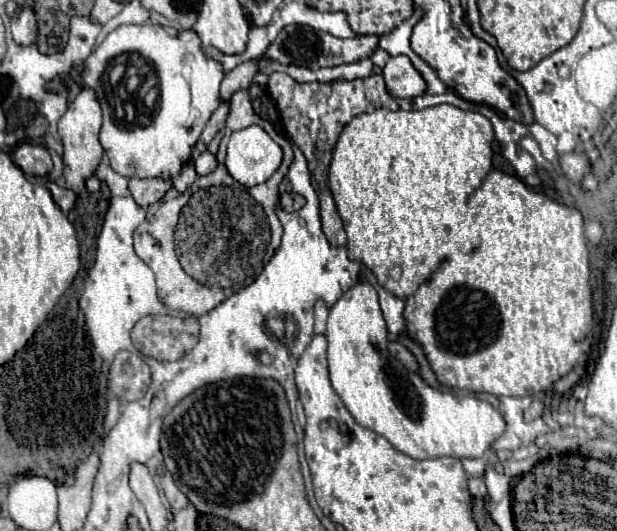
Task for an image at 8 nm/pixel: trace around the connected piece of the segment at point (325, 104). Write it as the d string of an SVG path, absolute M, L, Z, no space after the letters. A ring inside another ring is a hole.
M271 73L269 81L265 85L265 91L275 101L279 115L283 119L285 131L291 137L291 141L305 153L311 165L311 177L317 187L319 199L321 199L321 221L323 221L323 233L327 235L329 243L333 247L341 247L347 243L347 235L343 229L343 221L337 213L337 207L333 203L329 183L327 183L327 169L329 161L333 157L335 143L343 131L345 125L351 123L351 119L359 113L371 113L383 105L397 111L399 105L395 97L389 95L383 75L371 75L367 79L355 79L355 81L331 81L331 83L297 83L287 73ZM317 127L317 137L313 139L313 129Z

